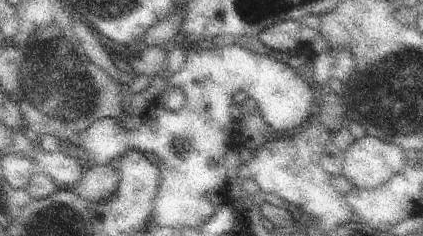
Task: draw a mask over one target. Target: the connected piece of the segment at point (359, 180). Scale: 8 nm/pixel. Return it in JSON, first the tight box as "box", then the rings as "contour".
{"box":[343,136,405,190],"contour":[[[365,136],[355,140],[353,146],[345,152],[343,176],[349,178],[355,188],[377,190],[393,174],[399,174],[405,164],[405,150],[401,150],[397,144]]]}

